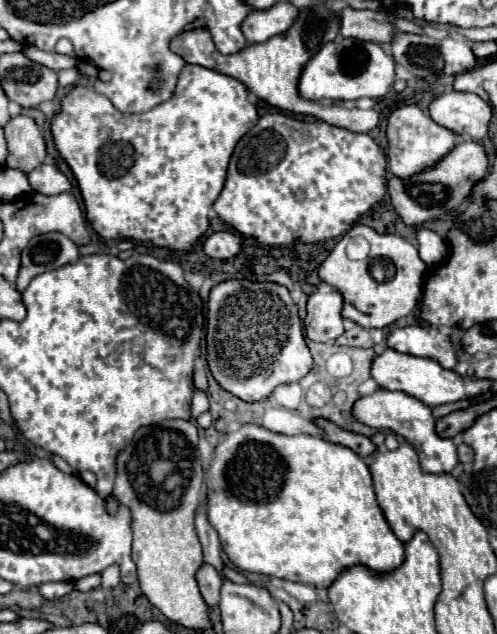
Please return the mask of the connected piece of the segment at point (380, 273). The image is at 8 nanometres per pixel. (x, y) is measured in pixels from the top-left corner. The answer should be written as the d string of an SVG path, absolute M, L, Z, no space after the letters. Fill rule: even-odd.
M357 225L351 233L347 233L327 255L327 259L319 267L319 279L333 285L343 295L343 311L345 319L355 321L365 329L383 329L393 321L409 315L421 297L423 273L427 265L421 261L417 249L399 235L377 233L367 225ZM361 235L369 241L371 251L365 261L351 261L345 253L345 245L349 237Z

